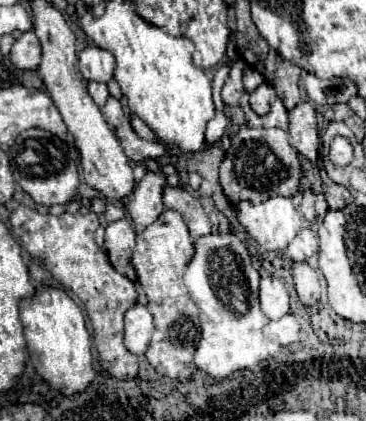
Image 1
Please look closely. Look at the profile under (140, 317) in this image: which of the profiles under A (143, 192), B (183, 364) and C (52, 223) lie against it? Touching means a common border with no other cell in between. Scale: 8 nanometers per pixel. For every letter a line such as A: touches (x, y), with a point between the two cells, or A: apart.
A: apart
B: touches (153, 326)
C: touches (123, 332)

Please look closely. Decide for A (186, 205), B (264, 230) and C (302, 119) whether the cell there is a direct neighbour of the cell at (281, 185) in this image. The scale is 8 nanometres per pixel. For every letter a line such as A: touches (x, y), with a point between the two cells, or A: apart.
A: apart
B: touches (265, 199)
C: touches (292, 144)

